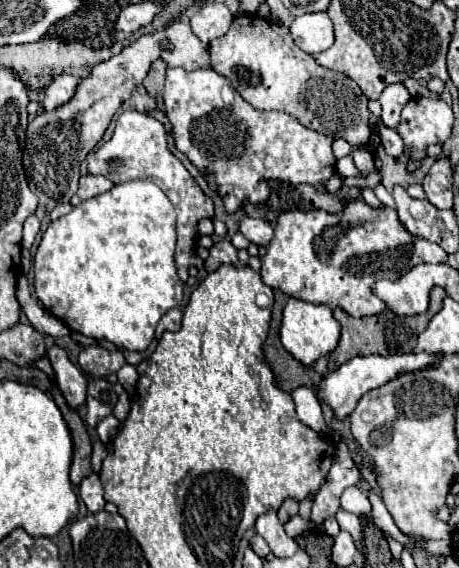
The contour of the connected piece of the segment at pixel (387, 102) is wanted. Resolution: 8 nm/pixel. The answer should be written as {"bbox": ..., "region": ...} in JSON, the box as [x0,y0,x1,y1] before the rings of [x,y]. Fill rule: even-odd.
{"bbox":[379,83,411,127],"region":[[[395,83],[395,85],[387,85],[379,97],[379,103],[383,107],[381,119],[387,127],[397,127],[399,123],[399,115],[401,109],[405,107],[405,103],[411,99],[411,95],[407,93],[407,87],[403,83]]]}

